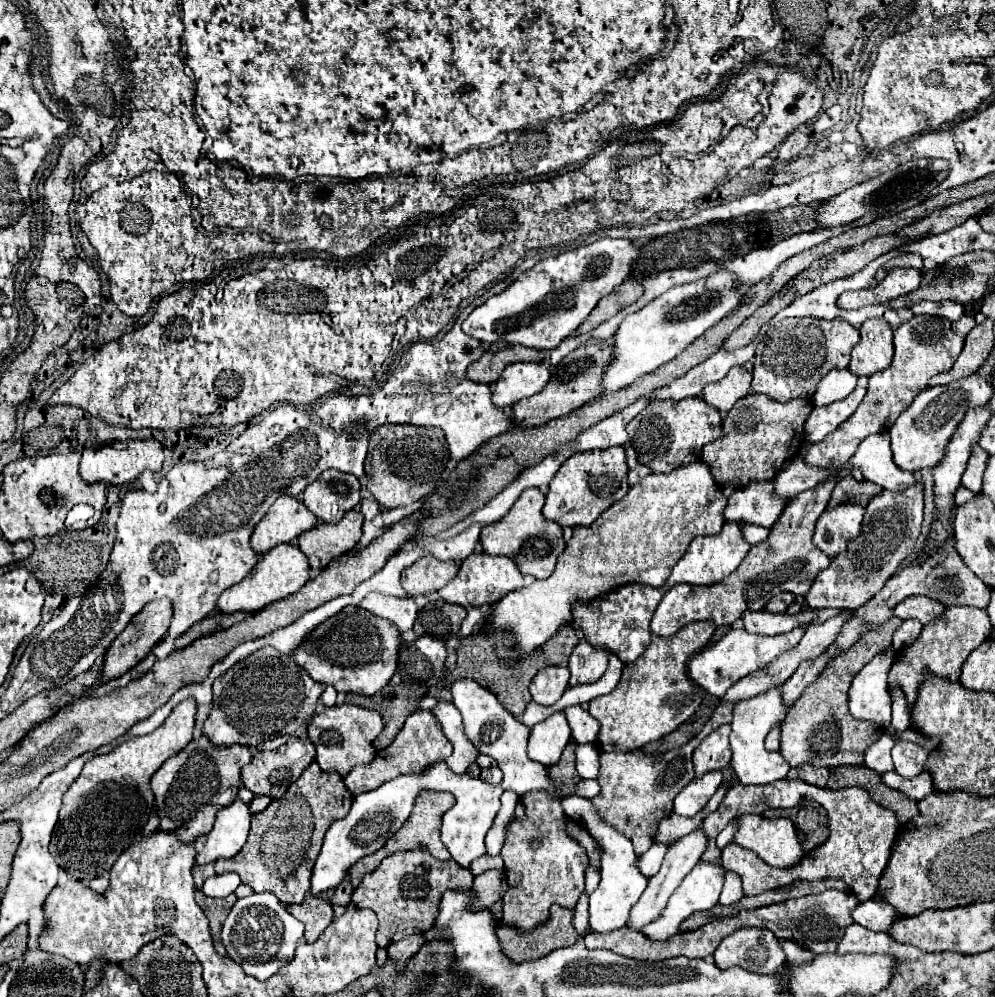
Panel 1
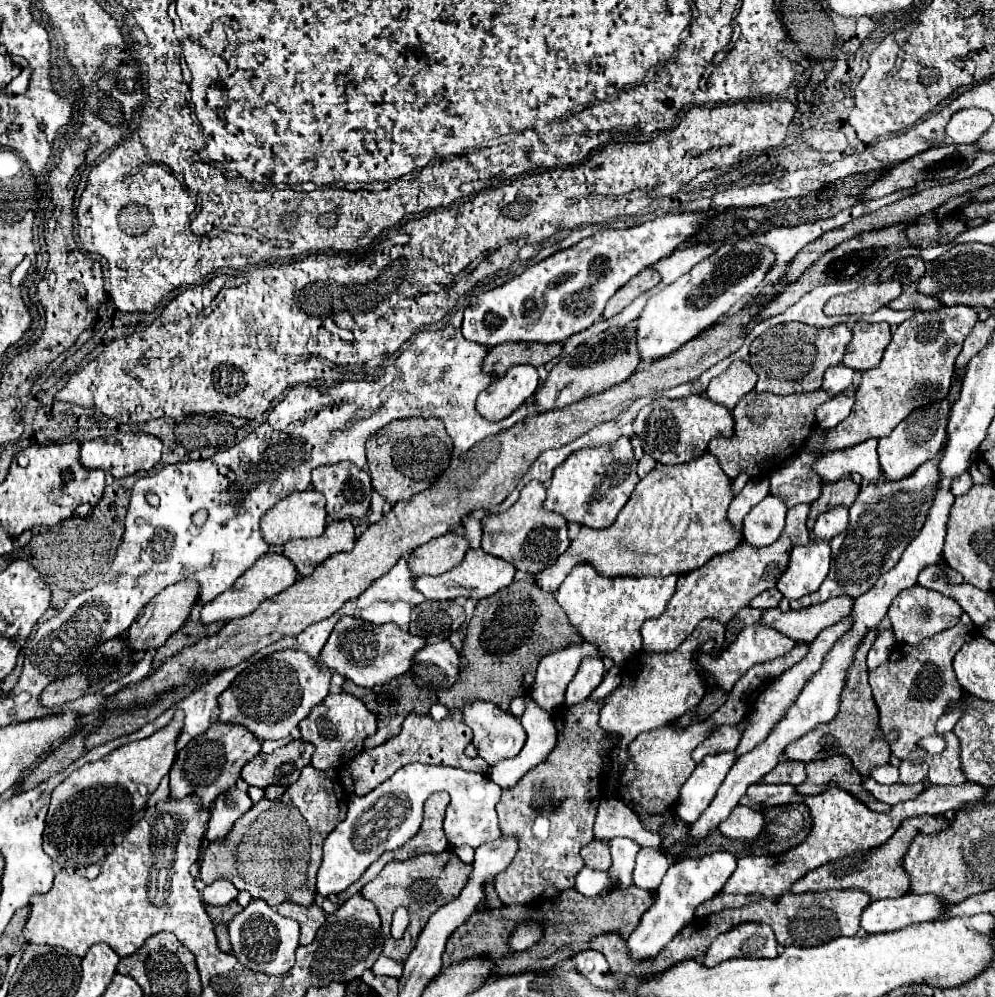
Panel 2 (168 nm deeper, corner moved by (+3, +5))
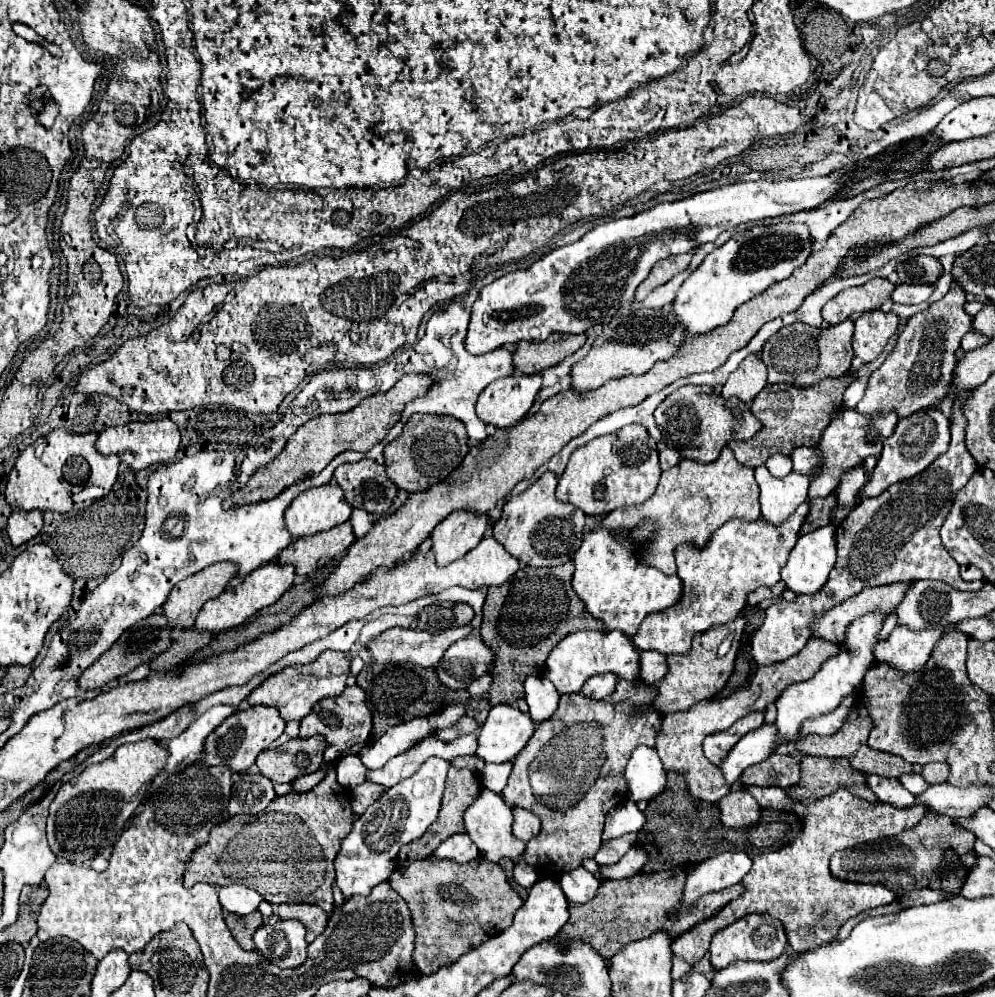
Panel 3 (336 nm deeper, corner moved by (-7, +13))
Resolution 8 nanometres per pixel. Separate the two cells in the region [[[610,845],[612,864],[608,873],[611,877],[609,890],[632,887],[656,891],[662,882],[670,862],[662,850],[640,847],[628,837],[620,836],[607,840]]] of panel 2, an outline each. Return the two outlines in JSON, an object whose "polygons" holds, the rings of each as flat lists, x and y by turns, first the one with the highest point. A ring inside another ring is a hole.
{"polygons":[[[620,836,607,840,610,845,610,858,612,864,608,873,611,877,611,887,609,890,632,887,633,869,636,865,636,855,642,849,638,843,628,837]],[[642,847,636,855,632,873,634,885,640,889,656,891,669,866,670,862,666,860,666,854,662,850]]]}

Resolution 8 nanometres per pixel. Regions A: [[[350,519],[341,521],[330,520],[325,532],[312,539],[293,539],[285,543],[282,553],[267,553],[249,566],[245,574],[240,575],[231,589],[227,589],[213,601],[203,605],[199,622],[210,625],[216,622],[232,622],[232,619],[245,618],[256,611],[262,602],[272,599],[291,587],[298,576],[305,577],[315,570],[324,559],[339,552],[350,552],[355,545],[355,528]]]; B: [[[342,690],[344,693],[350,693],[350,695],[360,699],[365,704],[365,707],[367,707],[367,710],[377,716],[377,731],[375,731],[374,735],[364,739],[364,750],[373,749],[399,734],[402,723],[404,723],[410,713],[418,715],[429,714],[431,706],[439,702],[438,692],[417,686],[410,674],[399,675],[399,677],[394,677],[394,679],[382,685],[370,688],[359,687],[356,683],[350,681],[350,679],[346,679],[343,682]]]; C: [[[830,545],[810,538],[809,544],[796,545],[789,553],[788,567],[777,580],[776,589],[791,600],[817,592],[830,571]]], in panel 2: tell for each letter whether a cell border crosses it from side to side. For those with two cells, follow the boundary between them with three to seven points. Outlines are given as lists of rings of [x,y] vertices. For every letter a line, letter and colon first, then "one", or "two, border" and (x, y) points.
A: two, border (281, 554), (294, 566), (298, 575)
B: one
C: one

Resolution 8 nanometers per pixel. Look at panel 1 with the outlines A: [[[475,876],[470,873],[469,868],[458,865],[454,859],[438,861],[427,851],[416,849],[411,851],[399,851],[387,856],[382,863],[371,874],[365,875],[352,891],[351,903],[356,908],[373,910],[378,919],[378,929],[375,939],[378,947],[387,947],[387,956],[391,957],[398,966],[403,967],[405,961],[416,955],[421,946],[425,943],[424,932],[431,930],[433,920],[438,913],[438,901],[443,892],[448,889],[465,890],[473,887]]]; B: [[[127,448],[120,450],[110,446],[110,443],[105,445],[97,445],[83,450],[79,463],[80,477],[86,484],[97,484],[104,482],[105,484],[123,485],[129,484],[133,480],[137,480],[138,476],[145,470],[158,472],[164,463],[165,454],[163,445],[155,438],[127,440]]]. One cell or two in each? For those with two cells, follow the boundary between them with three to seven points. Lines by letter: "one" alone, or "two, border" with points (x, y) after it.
A: two, border (422, 935), (407, 935), (397, 942), (392, 942), (387, 947)
B: one

